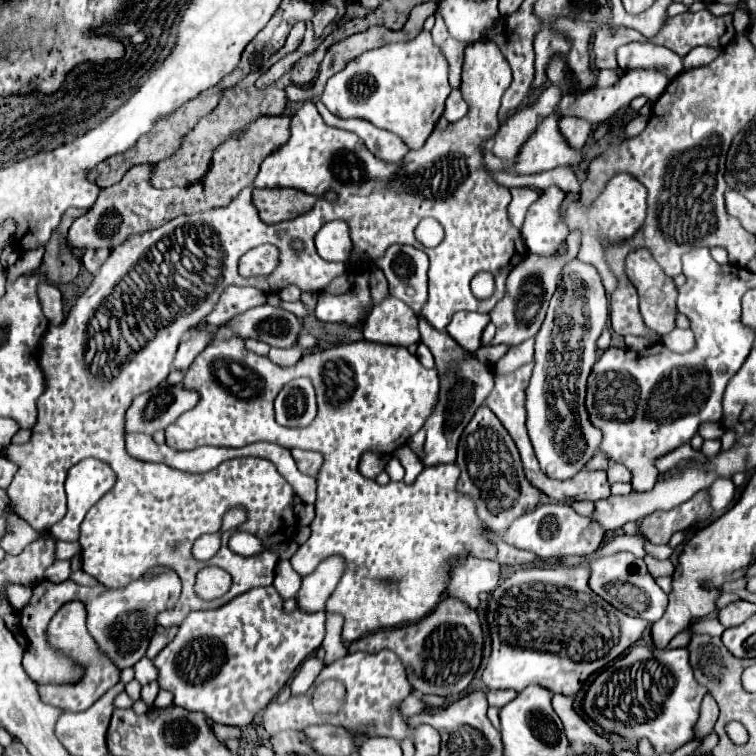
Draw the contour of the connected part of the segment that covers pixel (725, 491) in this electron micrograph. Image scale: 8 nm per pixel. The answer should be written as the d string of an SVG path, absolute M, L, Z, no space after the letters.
M719 478L710 486L710 500L712 508L722 512L728 508L728 504L734 500L736 486L731 479Z

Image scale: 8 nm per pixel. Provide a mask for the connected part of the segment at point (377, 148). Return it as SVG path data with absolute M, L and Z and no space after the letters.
M318 102L318 112L322 114L322 118L328 126L354 132L370 148L370 152L374 152L374 156L378 156L384 162L400 164L404 160L404 156L410 152L410 148L406 146L404 140L400 140L400 136L396 136L388 130L382 130L382 128L376 128L374 124L370 124L366 120L338 118L322 102Z

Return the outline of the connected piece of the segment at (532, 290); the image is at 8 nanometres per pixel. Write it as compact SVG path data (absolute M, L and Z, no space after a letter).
M570 232L570 236L566 238L566 252L560 254L552 254L552 256L536 256L536 254L528 254L508 276L506 280L506 296L494 306L494 310L490 312L492 322L496 324L496 336L494 336L494 344L520 344L530 336L536 336L536 332L540 330L544 316L546 316L546 308L548 302L554 294L554 288L558 286L558 276L562 274L562 268L576 258L580 248L580 236L578 232Z

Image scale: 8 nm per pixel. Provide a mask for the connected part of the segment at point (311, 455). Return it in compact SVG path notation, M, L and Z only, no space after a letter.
M294 448L290 452L292 452L292 456L294 456L294 460L296 460L298 468L300 468L300 472L316 476L316 472L322 466L322 454L320 452L308 452L308 450L298 450L298 448Z

